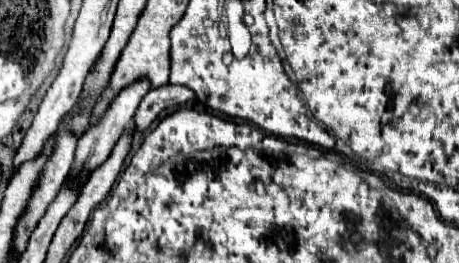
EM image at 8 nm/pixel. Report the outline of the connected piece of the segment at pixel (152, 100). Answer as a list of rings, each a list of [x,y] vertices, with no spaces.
[[[166,84],[166,86],[158,86],[158,88],[152,88],[140,102],[138,110],[136,110],[136,116],[134,116],[134,126],[136,126],[136,134],[146,130],[162,110],[166,108],[172,108],[172,106],[180,106],[188,100],[194,100],[196,94],[190,90],[190,88],[184,88],[184,86],[172,86],[172,84]]]

